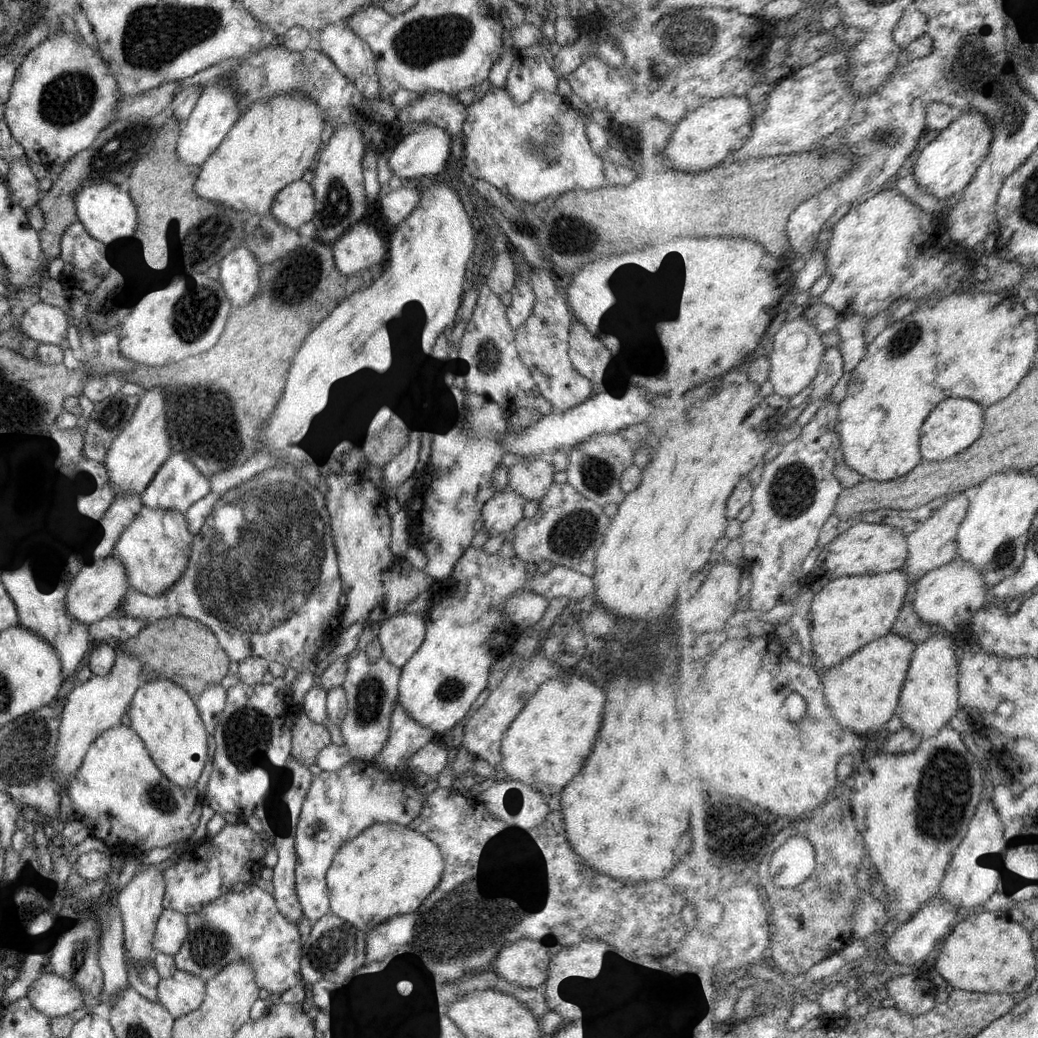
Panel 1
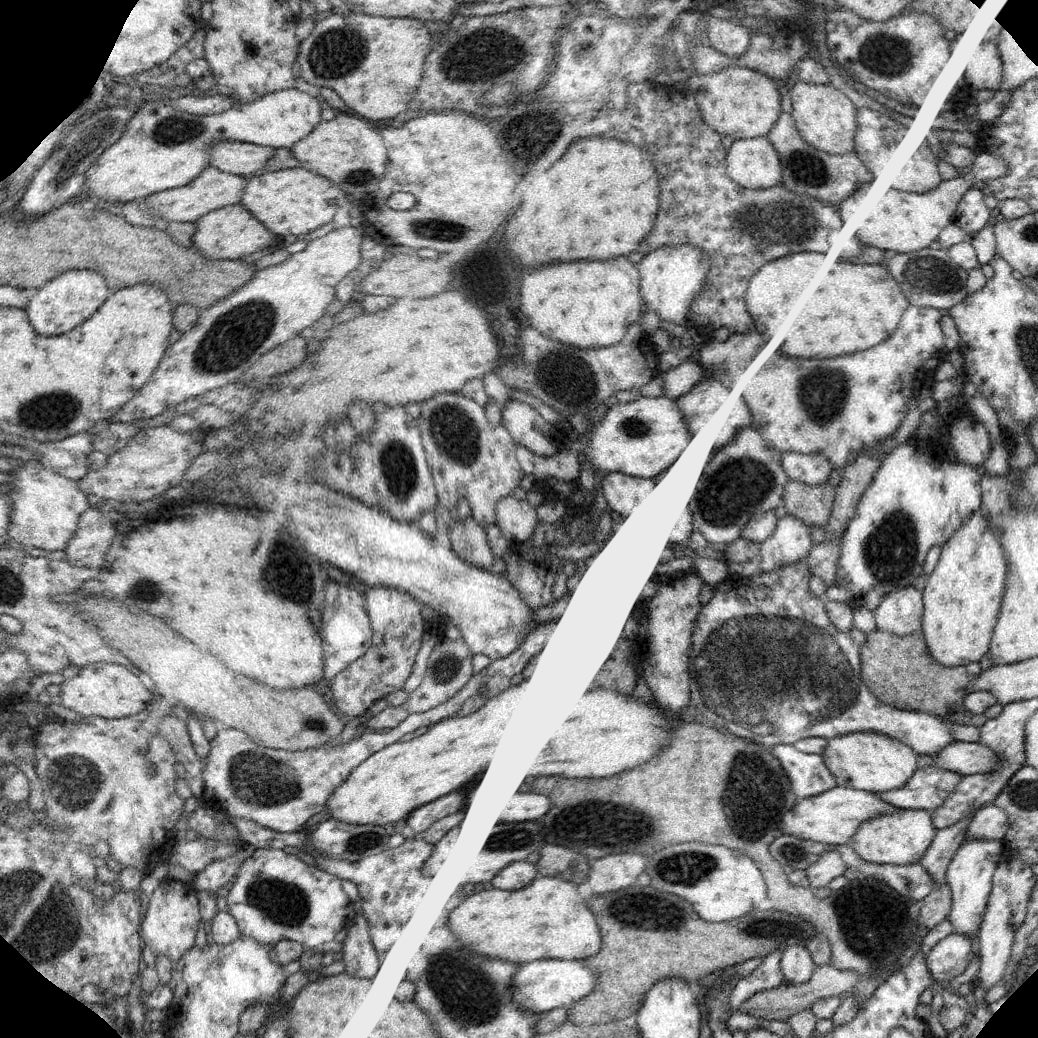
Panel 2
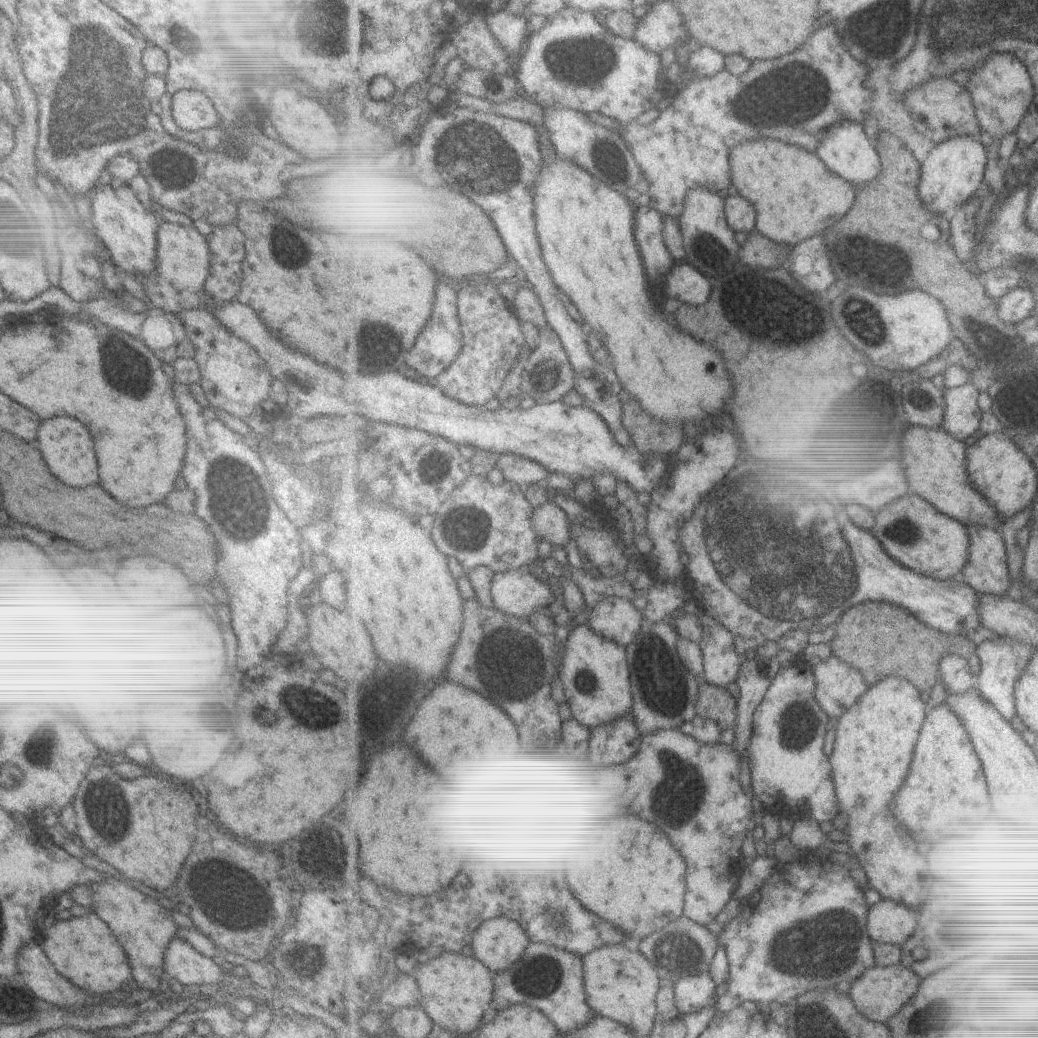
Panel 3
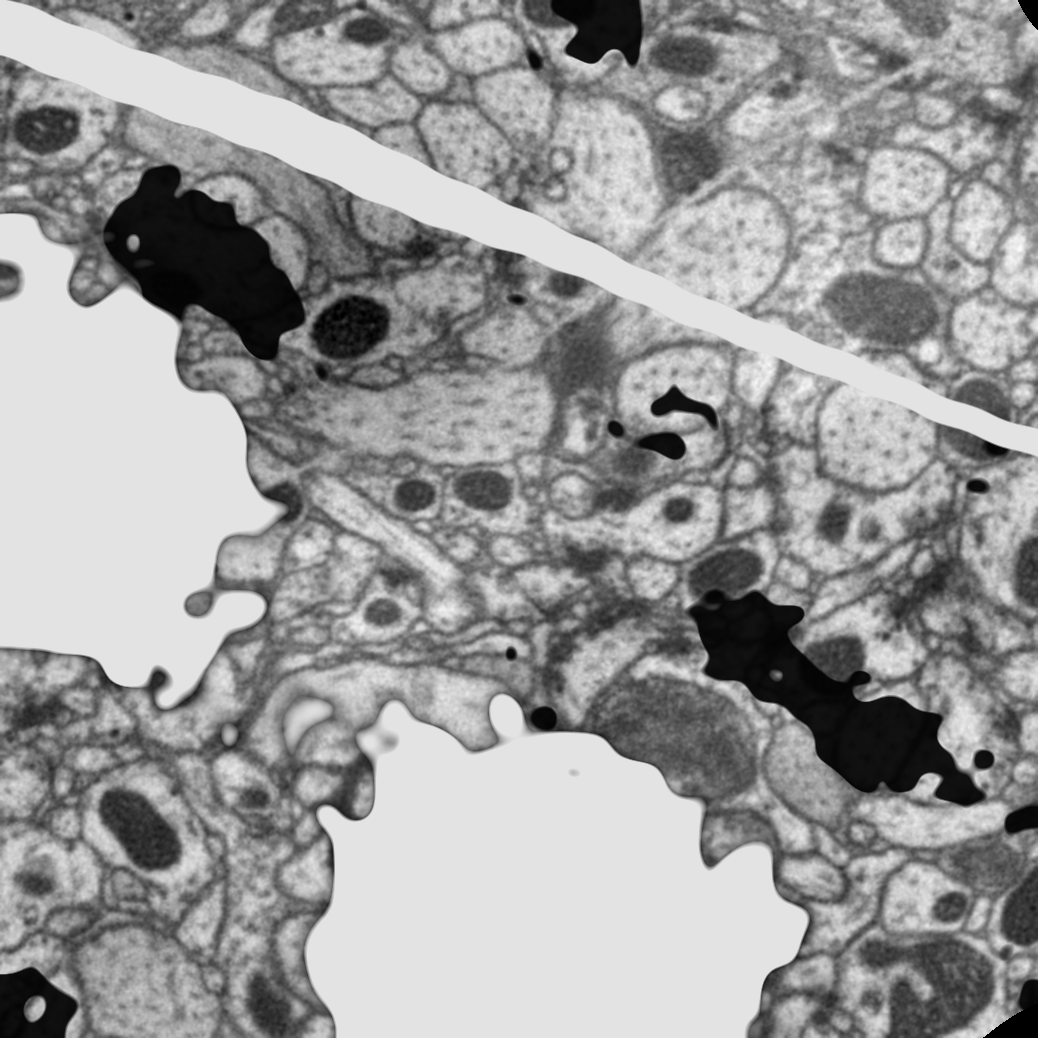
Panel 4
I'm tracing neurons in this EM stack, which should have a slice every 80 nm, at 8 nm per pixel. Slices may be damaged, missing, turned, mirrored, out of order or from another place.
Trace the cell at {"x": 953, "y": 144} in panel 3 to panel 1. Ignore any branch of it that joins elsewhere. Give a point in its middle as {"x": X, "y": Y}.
{"x": 107, "y": 212}

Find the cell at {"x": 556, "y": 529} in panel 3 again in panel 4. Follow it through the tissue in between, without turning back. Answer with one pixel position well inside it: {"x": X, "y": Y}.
{"x": 509, "y": 551}

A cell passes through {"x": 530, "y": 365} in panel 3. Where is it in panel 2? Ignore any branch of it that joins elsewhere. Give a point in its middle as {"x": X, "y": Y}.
{"x": 449, "y": 671}

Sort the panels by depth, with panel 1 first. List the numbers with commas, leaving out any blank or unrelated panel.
1, 4, 2, 3

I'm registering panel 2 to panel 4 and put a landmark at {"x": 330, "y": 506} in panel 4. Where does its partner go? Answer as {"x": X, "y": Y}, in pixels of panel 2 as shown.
{"x": 336, "y": 551}

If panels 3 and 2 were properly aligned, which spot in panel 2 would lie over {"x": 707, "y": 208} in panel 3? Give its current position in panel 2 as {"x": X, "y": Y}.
{"x": 481, "y": 866}

